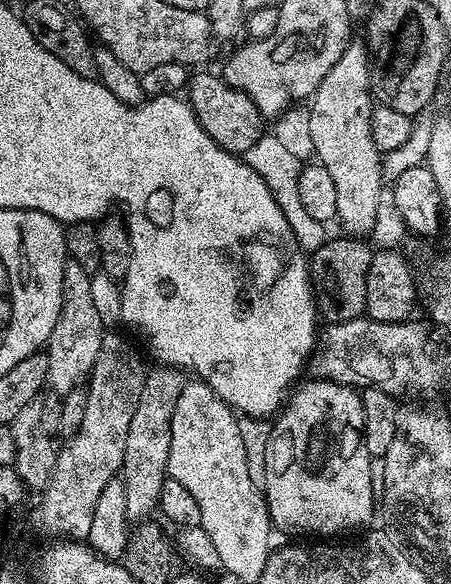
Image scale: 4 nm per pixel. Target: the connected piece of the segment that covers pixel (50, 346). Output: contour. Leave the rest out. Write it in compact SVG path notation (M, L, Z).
M69 259L65 263L62 278L62 306L58 314L58 322L54 322L54 330L46 345L47 387L53 392L67 394L79 389L91 377L92 367L98 358L98 350L102 350L106 321L98 314L98 306L94 306L94 294L90 294L91 281L90 273L82 270L78 262Z

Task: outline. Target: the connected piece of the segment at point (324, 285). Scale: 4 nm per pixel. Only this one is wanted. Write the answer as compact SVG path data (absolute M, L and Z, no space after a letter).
M329 238L327 242L318 251L311 253L310 256L310 271L312 274L312 290L316 294L316 311L325 321L339 322L342 320L358 320L365 315L364 307L366 306L366 274L370 270L370 258L374 251L373 245L368 245L369 242L364 238L343 238L344 240L336 240L336 238Z

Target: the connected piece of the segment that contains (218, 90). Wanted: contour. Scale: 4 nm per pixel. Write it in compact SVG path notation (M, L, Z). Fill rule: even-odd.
M200 72L191 77L186 87L186 99L192 106L193 114L198 122L222 146L222 150L243 154L258 142L260 136L265 135L265 117L260 115L258 106L247 94L237 88L231 88L223 78L212 72Z

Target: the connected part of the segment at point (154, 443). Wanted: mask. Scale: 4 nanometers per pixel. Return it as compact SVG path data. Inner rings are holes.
M156 366L153 372L151 369L144 377L138 410L134 410L134 418L130 418L130 430L126 430L122 479L129 521L143 522L160 507L162 482L168 476L170 426L174 418L174 406L178 406L178 394L182 394L185 383L186 376L181 369L167 366Z

